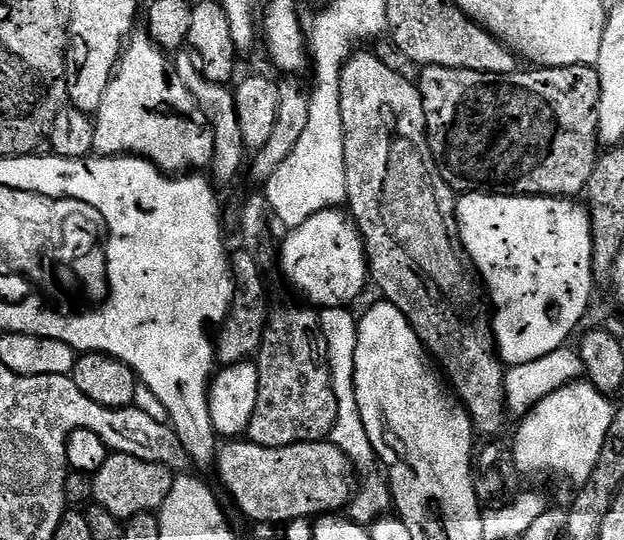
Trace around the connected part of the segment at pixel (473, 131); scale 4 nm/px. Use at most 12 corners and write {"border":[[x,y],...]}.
{"border":[[427,66],[455,192],[576,199],[599,157],[591,66]]}

